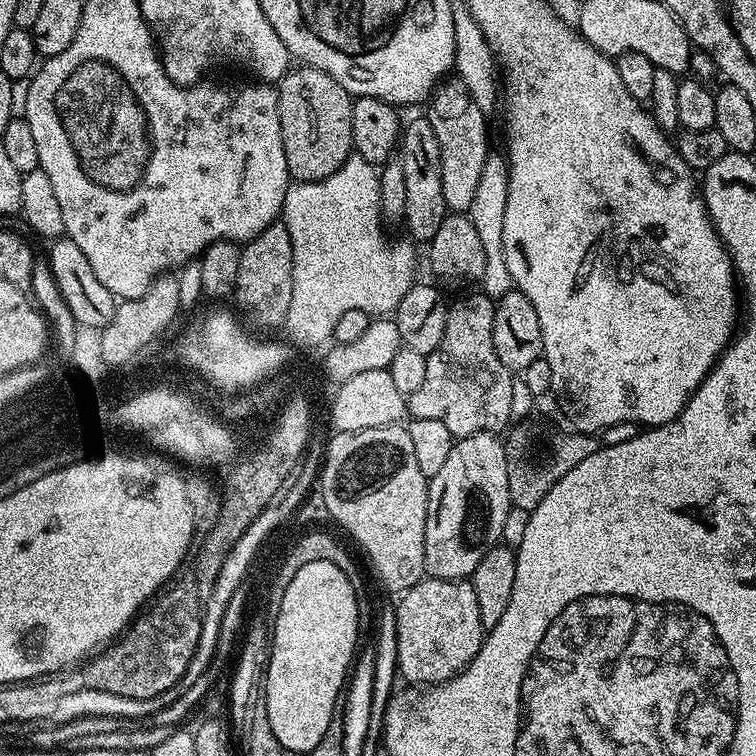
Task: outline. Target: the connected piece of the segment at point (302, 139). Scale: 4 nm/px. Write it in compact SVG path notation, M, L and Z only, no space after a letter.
M307 66L293 67L279 81L278 114L288 175L302 184L317 184L332 176L353 155L350 114L353 97L330 74Z

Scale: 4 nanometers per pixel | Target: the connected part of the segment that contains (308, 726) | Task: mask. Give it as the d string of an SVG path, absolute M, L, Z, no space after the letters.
M311 567L294 580L290 594L284 600L282 626L276 631L274 678L268 684L268 691L272 693L274 738L278 738L284 751L302 752L313 750L322 741L334 710L341 703L354 660L348 654L348 647L350 633L356 632L356 608L350 602L348 584L342 582L337 569Z

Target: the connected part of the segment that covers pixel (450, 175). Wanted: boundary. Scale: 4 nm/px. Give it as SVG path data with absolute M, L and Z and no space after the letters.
M448 78L437 84L436 91L427 101L426 119L438 138L438 150L442 162L442 198L449 213L468 214L472 211L474 193L478 191L478 181L490 151L488 145L489 117L470 98L466 86L459 78Z

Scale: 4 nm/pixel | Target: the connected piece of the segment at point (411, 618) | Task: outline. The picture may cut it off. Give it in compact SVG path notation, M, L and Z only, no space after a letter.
M425 578L418 581L413 588L399 597L400 604L395 605L396 609L396 667L399 675L409 680L412 686L431 686L441 684L450 678L454 678L462 669L467 668L470 661L478 654L478 650L484 645L486 629L482 618L478 614L478 598L474 595L474 586L467 579L462 580L437 580L435 578Z

